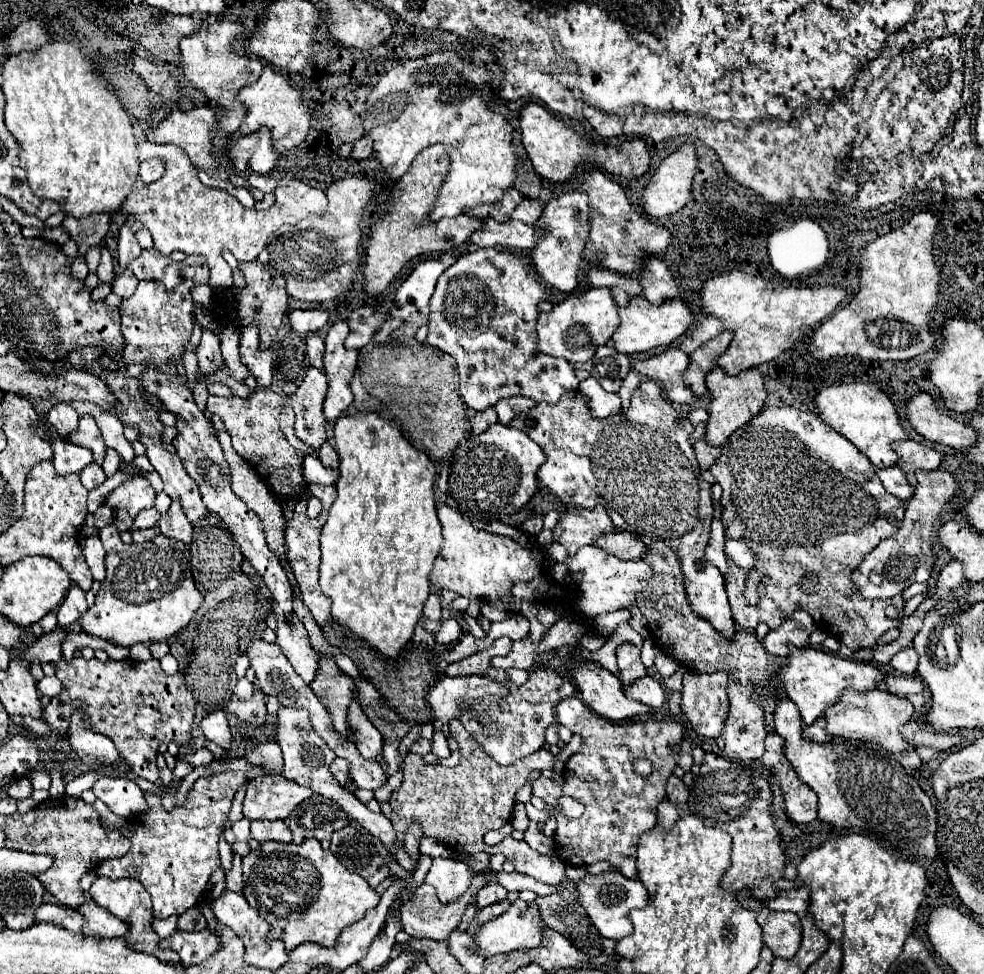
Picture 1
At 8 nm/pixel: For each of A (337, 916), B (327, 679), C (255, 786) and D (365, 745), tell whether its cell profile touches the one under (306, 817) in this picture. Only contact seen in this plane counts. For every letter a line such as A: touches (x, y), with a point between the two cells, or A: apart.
A: touches (307, 838)
B: apart
C: touches (296, 806)
D: apart

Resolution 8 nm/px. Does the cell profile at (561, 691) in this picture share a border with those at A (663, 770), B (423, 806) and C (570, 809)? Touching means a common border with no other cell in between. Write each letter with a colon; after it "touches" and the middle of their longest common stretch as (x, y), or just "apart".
A: touches (557, 704)
B: touches (486, 752)
C: apart

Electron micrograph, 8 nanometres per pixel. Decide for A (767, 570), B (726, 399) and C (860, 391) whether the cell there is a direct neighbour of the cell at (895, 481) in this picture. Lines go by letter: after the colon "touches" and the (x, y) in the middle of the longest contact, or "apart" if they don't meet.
A: touches (886, 489)
B: apart
C: touches (886, 467)

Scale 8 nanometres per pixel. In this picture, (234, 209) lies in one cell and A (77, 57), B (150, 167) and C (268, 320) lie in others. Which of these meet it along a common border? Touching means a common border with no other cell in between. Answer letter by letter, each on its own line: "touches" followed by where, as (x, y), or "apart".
A: touches (125, 198)
B: touches (164, 168)
C: touches (250, 260)

